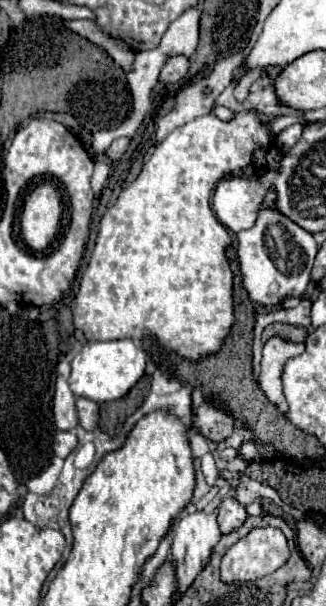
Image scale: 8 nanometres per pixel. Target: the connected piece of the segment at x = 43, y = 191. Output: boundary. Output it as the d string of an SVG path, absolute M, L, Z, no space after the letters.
M40 184L27 196L20 224L23 238L32 250L44 250L55 240L61 214L60 194L50 184Z

